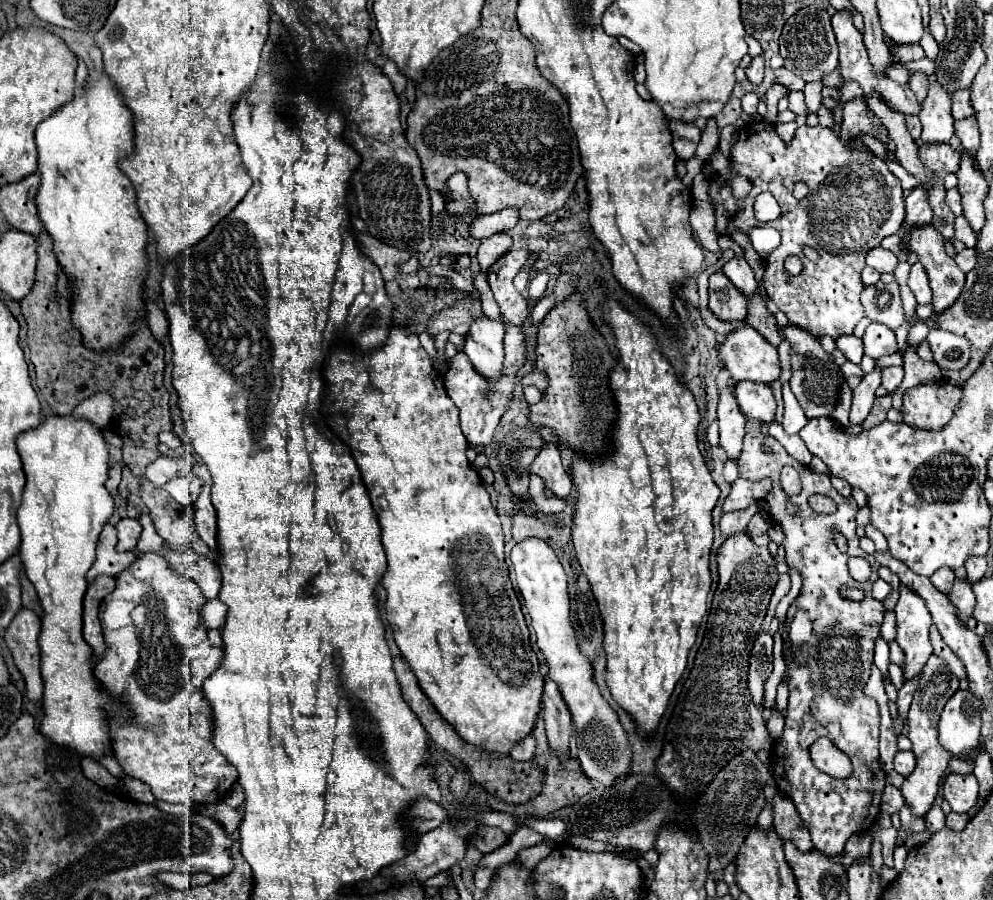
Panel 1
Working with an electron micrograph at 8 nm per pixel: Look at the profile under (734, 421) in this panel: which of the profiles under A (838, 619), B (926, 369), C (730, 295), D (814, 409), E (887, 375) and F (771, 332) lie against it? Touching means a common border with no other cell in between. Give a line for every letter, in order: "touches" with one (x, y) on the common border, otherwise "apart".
A: touches (743, 438)
B: apart
C: apart
D: apart
E: apart
F: apart

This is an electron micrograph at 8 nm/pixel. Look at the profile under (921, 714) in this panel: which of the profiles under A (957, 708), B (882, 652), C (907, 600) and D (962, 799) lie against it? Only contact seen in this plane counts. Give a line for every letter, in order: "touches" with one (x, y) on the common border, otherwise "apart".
A: touches (937, 725)
B: apart
C: touches (925, 663)
D: touches (941, 781)

